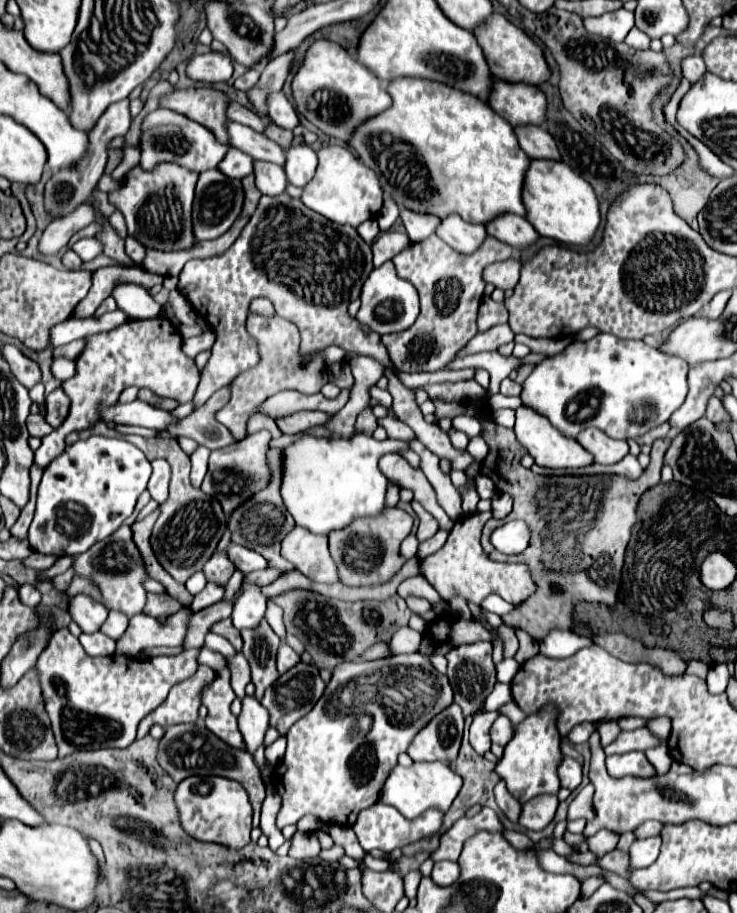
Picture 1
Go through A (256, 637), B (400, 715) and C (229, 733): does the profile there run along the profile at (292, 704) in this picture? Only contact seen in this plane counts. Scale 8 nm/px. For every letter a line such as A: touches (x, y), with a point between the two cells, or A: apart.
A: touches (268, 687)
B: touches (308, 711)
C: apart

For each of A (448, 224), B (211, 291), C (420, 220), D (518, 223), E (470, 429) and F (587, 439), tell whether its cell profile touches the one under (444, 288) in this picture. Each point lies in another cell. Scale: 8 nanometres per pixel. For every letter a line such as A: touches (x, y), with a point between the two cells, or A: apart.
A: touches (456, 249)
B: touches (387, 352)
C: touches (424, 239)
D: touches (503, 241)
E: apart
F: apart

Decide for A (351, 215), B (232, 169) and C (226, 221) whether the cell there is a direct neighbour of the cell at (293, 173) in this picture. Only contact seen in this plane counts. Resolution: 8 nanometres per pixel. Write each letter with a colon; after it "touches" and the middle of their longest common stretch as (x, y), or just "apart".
A: touches (315, 168)
B: apart
C: apart

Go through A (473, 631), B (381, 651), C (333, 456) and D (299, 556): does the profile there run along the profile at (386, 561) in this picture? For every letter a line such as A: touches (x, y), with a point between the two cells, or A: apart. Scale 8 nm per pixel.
A: apart
B: apart
C: touches (358, 518)
D: touches (331, 558)

